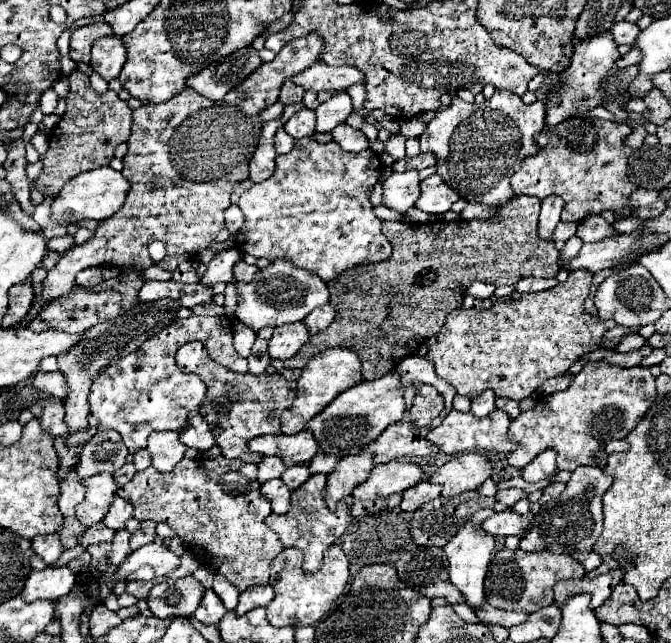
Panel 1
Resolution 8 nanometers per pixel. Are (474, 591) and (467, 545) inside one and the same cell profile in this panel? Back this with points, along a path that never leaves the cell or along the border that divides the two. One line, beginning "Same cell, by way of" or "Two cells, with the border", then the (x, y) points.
Same cell, by way of (474, 568)

